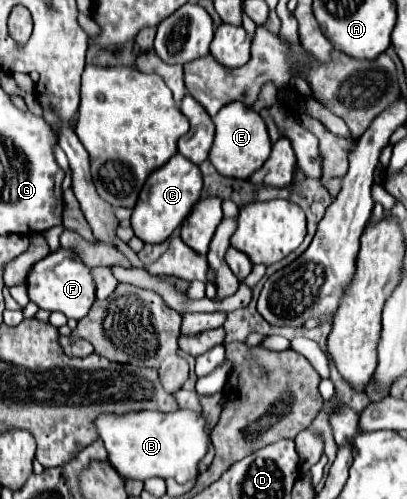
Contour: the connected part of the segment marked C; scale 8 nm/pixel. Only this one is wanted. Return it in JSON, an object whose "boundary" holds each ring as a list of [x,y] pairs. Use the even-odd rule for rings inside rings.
{"boundary":[[[176,153],[168,163],[164,163],[160,169],[156,169],[144,183],[138,203],[132,213],[132,229],[136,237],[140,237],[144,243],[162,243],[166,241],[176,227],[184,223],[184,219],[190,215],[192,207],[198,203],[202,193],[202,175],[198,165],[184,159],[184,155]]]}

